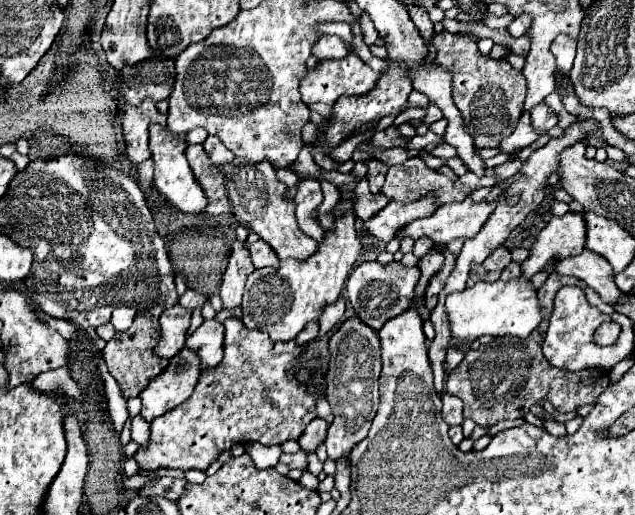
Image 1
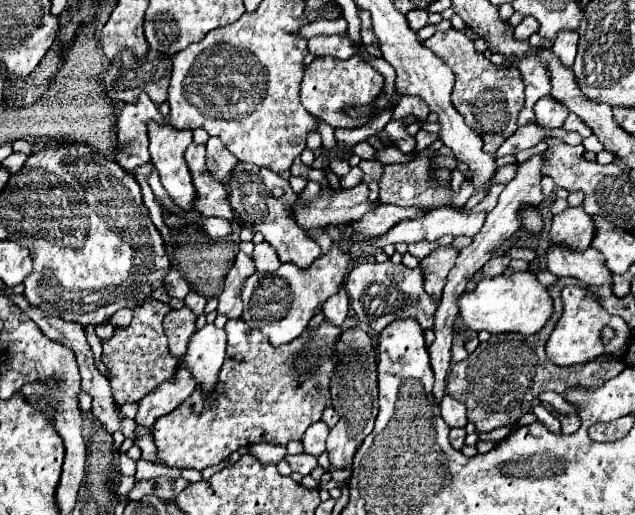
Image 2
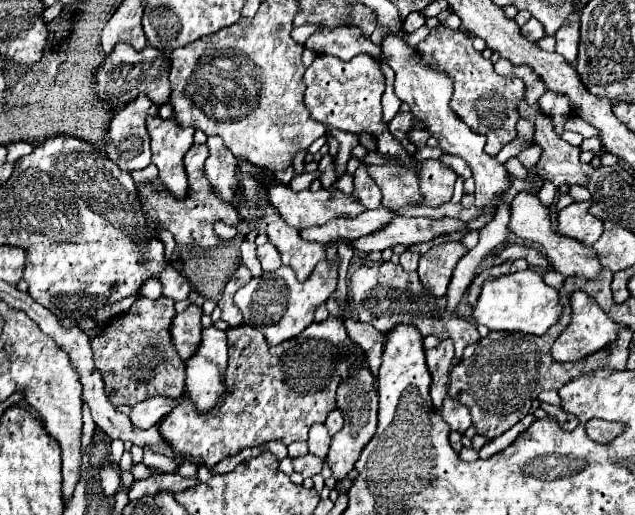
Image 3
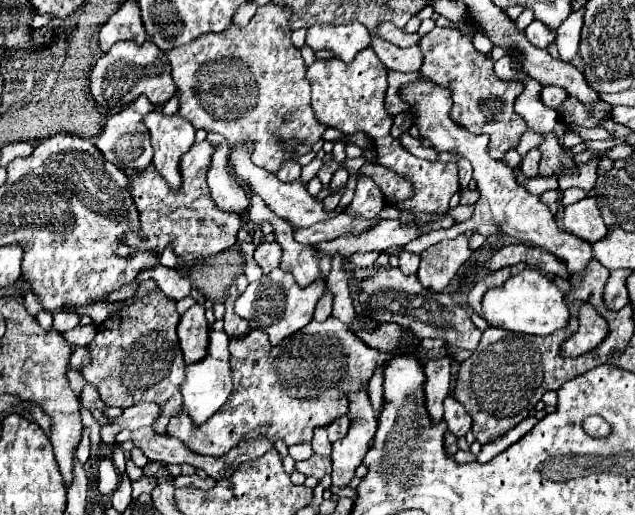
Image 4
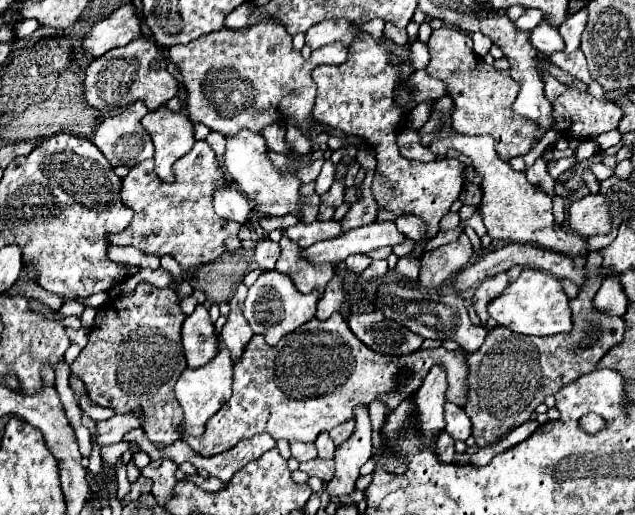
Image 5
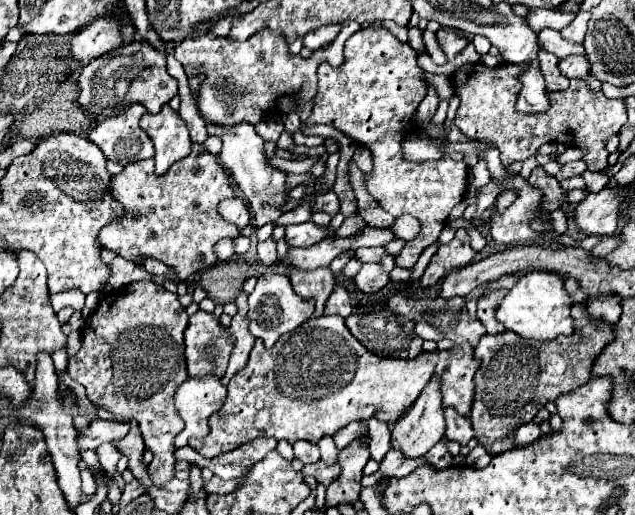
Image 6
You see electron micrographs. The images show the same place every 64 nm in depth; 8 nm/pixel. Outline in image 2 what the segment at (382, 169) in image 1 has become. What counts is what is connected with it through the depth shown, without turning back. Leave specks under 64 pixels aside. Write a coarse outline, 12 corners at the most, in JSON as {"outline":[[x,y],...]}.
{"outline":[[362,160],[362,182],[370,186],[370,200],[378,200],[384,164]]}

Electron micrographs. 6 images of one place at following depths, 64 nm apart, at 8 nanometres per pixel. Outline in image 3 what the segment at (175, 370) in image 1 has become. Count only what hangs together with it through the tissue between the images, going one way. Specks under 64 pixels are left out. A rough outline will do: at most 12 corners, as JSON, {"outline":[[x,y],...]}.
{"outline":[[150,396],[136,404],[130,420],[138,428],[158,424],[186,398]]}

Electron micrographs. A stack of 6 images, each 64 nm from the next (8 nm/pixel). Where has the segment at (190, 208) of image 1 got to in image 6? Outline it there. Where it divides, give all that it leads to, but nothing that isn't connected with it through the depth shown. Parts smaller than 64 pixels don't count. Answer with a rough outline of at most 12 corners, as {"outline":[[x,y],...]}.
{"outline":[[168,104],[140,126],[154,142],[156,174],[188,156],[186,122]]}

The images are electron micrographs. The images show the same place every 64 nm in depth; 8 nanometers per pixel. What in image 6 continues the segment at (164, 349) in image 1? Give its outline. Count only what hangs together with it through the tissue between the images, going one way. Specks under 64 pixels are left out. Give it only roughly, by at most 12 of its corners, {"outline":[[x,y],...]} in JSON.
{"outline":[[198,310],[184,330],[188,376],[226,372],[232,338]]}

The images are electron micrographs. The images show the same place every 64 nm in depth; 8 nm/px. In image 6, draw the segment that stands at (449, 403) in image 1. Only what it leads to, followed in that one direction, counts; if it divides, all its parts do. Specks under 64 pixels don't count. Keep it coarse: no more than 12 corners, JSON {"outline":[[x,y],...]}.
{"outline":[[446,408],[446,436],[462,446],[474,436],[470,420]]}

